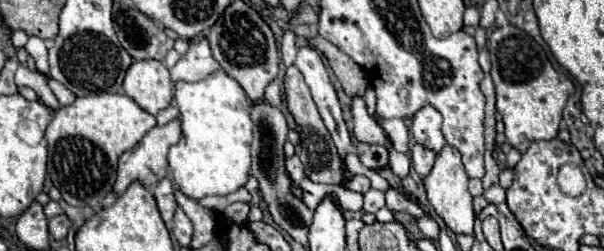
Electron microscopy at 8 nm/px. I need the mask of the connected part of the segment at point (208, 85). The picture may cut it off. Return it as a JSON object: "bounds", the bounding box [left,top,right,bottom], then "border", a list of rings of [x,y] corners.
{"bounds":[169,71,251,199],"border":[[[215,71],[197,83],[177,81],[175,103],[181,111],[181,143],[169,149],[169,167],[175,185],[191,199],[229,195],[247,183],[251,165],[251,101],[243,87],[225,71]]]}

